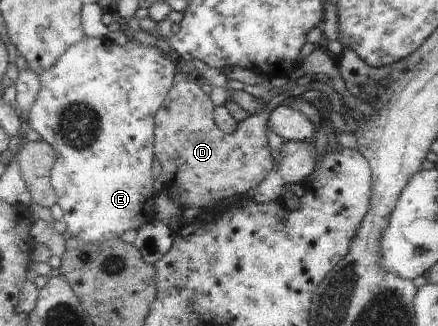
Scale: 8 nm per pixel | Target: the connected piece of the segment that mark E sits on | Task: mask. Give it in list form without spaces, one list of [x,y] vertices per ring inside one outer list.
[[[85,37],[78,45],[73,45],[60,59],[59,62],[40,76],[41,90],[35,104],[31,107],[26,126],[33,128],[41,138],[45,139],[58,151],[58,160],[51,173],[54,189],[58,194],[58,206],[63,210],[63,220],[68,232],[73,237],[82,238],[87,242],[102,243],[129,232],[129,230],[142,229],[146,224],[153,222],[157,214],[155,190],[153,190],[153,160],[155,160],[155,127],[156,114],[162,108],[170,90],[174,88],[173,78],[177,72],[177,66],[163,56],[164,52],[153,45],[144,45],[137,40],[129,40],[125,45],[113,44],[110,39]]]

